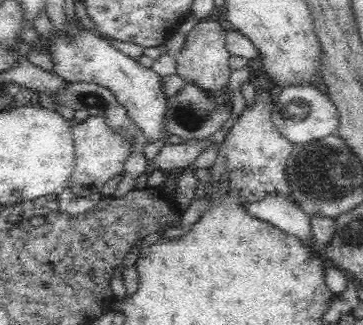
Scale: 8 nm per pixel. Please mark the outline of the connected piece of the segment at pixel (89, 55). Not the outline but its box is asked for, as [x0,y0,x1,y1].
[51,28,169,144]

